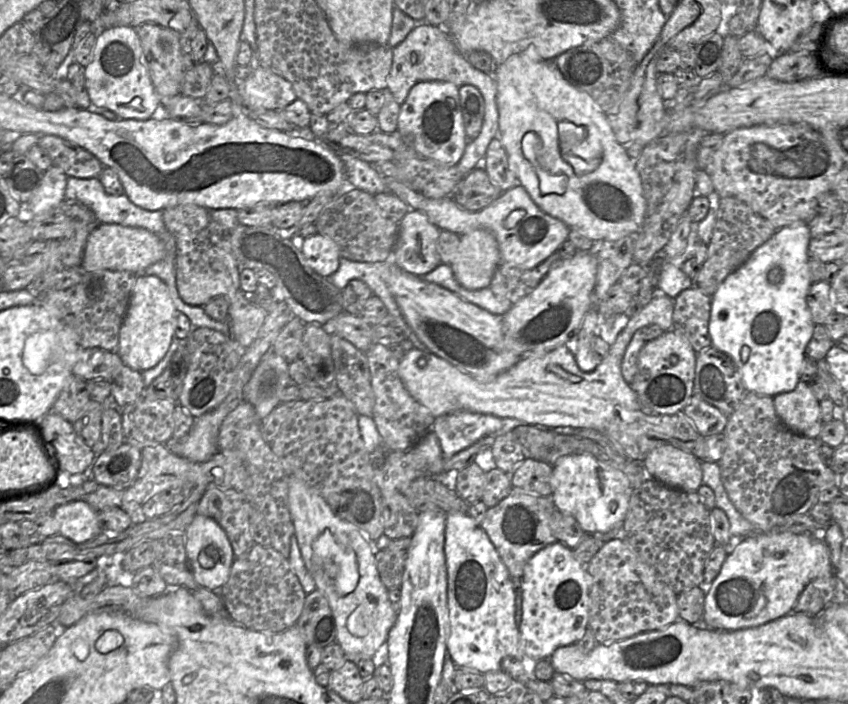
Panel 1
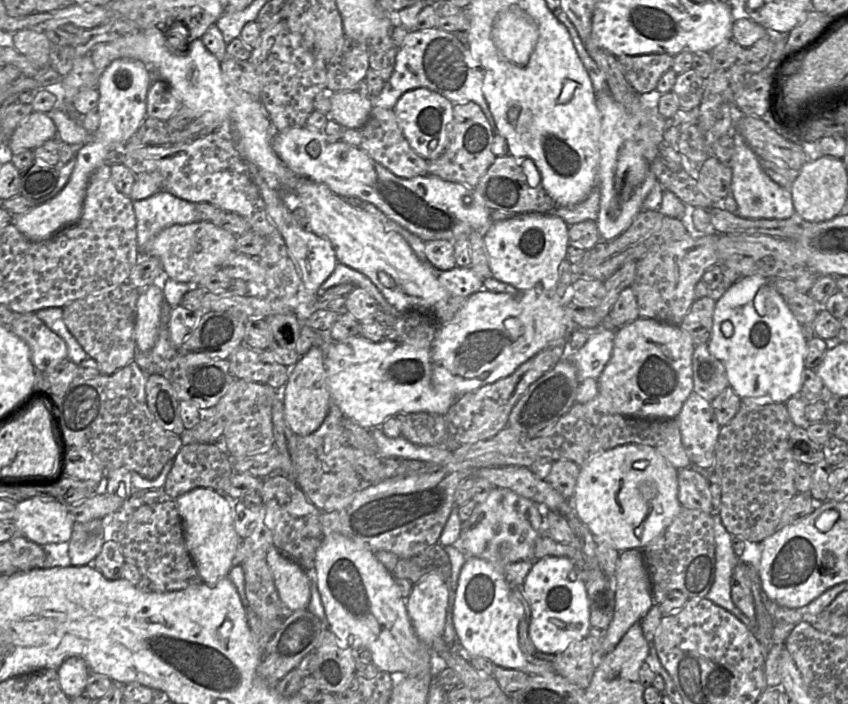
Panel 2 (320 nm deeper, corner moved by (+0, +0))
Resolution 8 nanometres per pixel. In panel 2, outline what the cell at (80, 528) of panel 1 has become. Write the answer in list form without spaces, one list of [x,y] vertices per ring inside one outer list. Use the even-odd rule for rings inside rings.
[[[55,498],[17,502],[13,521],[18,534],[41,546],[70,541],[75,526],[68,506]]]

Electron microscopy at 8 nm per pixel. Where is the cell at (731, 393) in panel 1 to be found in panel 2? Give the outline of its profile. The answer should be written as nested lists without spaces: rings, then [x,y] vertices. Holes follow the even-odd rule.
[[[707,343],[695,346],[692,356],[693,391],[711,402],[730,386],[723,363],[713,356]]]

